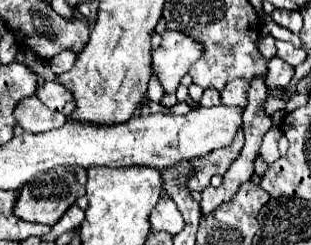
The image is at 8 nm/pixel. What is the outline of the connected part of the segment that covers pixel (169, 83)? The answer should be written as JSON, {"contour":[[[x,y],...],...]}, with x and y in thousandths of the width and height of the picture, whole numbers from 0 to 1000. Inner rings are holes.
{"contour":[[[527,127],[521,176],[489,208],[489,290],[502,298],[527,380],[566,380],[611,265],[650,224],[650,184],[572,127]]]}

